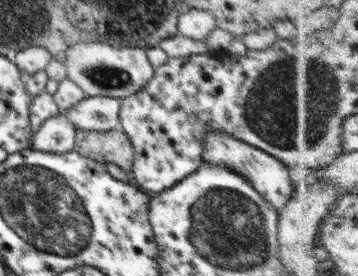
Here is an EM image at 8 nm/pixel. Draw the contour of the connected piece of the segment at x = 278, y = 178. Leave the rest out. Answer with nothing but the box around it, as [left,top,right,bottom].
[204,131,296,213]

